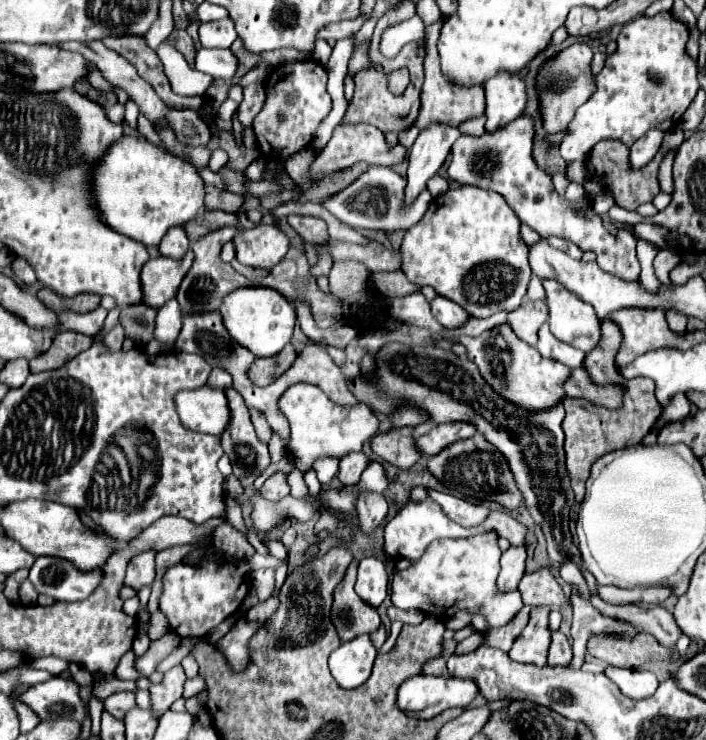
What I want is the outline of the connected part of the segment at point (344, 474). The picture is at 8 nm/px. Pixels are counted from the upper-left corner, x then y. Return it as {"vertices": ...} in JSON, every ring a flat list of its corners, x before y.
{"vertices":[[348,453,340,459,340,471,338,471,338,481,342,485,350,485,356,483,362,475,362,471,368,467,370,459,366,453]]}

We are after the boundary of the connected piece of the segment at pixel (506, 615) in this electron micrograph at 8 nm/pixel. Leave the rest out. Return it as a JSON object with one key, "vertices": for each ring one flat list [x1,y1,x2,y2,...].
{"vertices":[[484,531,464,539,434,541,424,557,412,561,412,567,392,575,392,605,400,609,420,609,442,619,450,619,466,607,472,613,484,613,490,627,506,625,524,603,518,591,504,595,496,591,496,567,500,567,500,555,496,531]]}

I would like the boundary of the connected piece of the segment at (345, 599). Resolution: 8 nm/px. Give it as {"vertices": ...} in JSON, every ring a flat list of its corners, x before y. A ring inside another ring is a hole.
{"vertices":[[352,561,346,571,346,577,334,591,332,623,336,625,342,641,350,641,358,635,370,635,380,627,378,611,366,601,360,601,360,597,354,591,356,567,358,563]]}

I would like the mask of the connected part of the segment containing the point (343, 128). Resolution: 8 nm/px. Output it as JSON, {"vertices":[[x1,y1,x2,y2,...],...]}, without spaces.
{"vertices":[[338,125,334,129,332,139,328,141,328,145,322,149,322,153,316,157,314,165,312,165,312,177,320,179,328,173,334,173,338,169,346,169,352,167,358,161,366,161,368,165,400,165,406,161,408,149,404,149,404,145,396,145,396,147,388,147,384,141,384,135,380,129,372,127,372,125]]}

